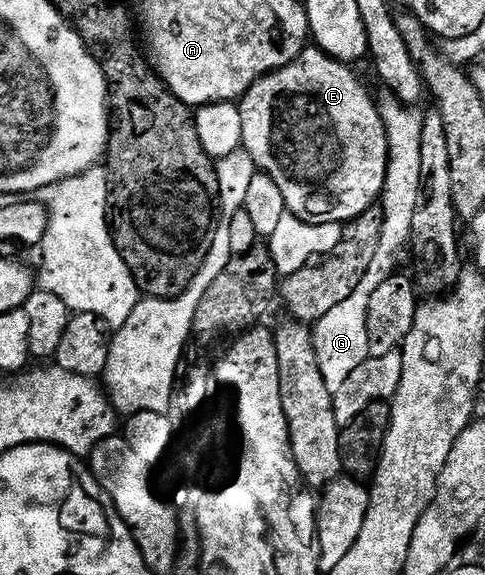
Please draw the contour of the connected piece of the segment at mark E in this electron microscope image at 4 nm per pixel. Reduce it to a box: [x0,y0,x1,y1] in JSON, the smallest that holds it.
[240,47,388,223]

